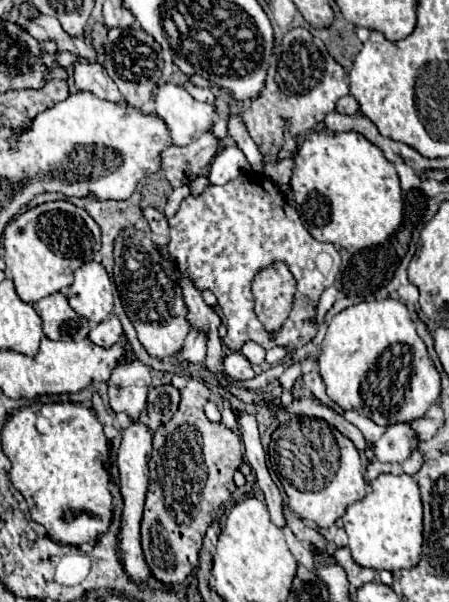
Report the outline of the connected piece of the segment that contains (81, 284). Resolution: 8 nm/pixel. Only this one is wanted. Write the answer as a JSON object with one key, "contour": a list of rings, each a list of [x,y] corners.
{"contour":[[[89,262],[75,270],[75,280],[65,290],[65,296],[71,308],[87,318],[91,326],[101,324],[113,312],[111,280],[99,262]]]}

